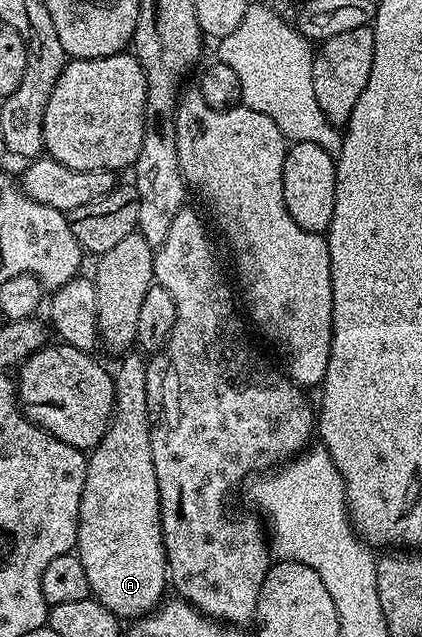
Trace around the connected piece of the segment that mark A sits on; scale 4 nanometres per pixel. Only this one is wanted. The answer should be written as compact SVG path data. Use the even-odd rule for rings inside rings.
M127 352L119 360L123 361L119 363L118 370L115 368L112 373L114 415L110 419L110 427L102 442L88 453L76 546L76 556L80 559L80 563L84 563L84 575L88 575L91 594L101 605L108 606L120 619L127 619L126 617L137 619L154 612L163 600L162 592L168 589L160 491L156 483L156 467L152 463L150 442L147 362L137 352L135 353Z

